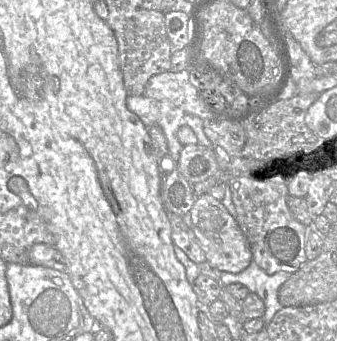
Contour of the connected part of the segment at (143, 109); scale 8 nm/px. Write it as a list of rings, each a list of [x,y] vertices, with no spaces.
[[[144,95],[126,98],[127,108],[135,113],[148,128],[158,125],[162,128],[168,144],[168,155],[178,162],[183,145],[177,138],[177,132],[182,126],[189,126],[195,133],[198,143],[212,148],[212,143],[204,131],[203,119],[189,114],[170,102],[163,102]]]

